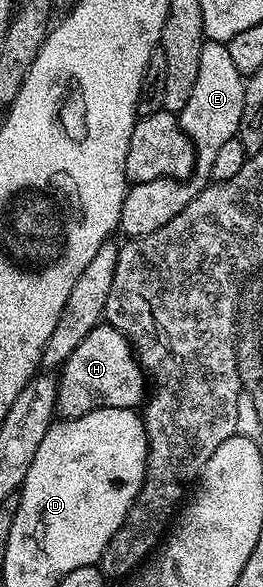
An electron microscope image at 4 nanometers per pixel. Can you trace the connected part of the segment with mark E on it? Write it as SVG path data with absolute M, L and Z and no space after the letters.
M204 40L201 47L201 67L197 67L197 79L189 94L189 103L177 115L179 126L187 132L195 144L195 172L186 179L162 177L149 183L132 184L131 190L124 192L119 206L119 229L127 232L128 238L144 237L157 227L165 227L173 215L185 211L189 203L211 181L213 158L229 139L237 136L241 123L243 106L243 83L245 77L237 71L226 44L221 41Z

